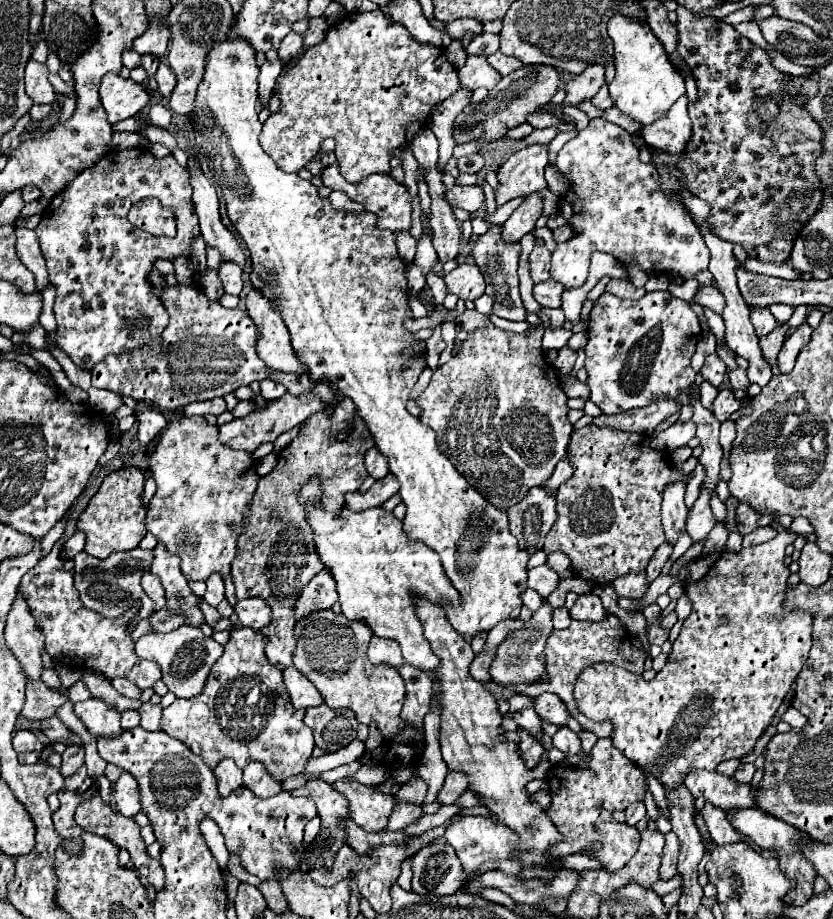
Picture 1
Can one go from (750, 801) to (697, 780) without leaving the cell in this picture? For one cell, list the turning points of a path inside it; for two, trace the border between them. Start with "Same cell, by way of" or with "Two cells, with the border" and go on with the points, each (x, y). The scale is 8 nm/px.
Same cell, by way of (720, 801)

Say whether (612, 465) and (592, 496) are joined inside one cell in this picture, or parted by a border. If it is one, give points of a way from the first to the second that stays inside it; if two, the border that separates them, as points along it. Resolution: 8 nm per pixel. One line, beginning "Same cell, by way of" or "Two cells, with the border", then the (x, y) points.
Same cell, by way of (596, 489)

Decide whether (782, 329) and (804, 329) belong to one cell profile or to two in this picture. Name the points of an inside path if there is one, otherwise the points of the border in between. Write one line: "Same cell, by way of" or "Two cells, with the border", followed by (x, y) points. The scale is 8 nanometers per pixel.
Two cells, with the border (777, 365), (778, 353), (780, 352), (782, 345), (784, 344), (784, 339), (787, 337), (787, 334), (791, 332), (791, 329)

